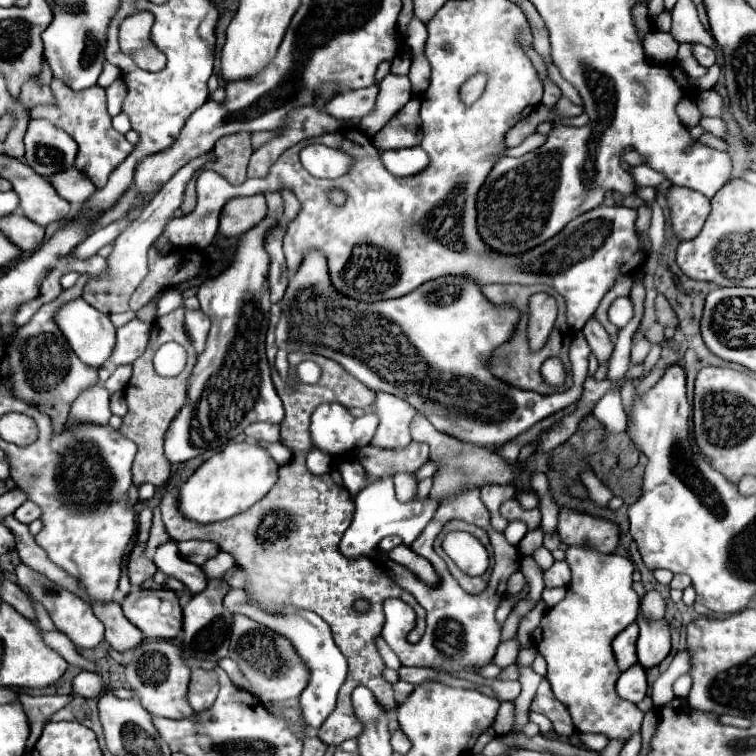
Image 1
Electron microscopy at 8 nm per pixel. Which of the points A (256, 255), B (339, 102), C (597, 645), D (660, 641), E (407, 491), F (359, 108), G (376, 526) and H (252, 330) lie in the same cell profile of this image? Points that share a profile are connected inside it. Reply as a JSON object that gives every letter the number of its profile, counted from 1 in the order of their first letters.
{"A":1,"B":2,"C":3,"D":4,"E":5,"F":2,"G":6,"H":1}

